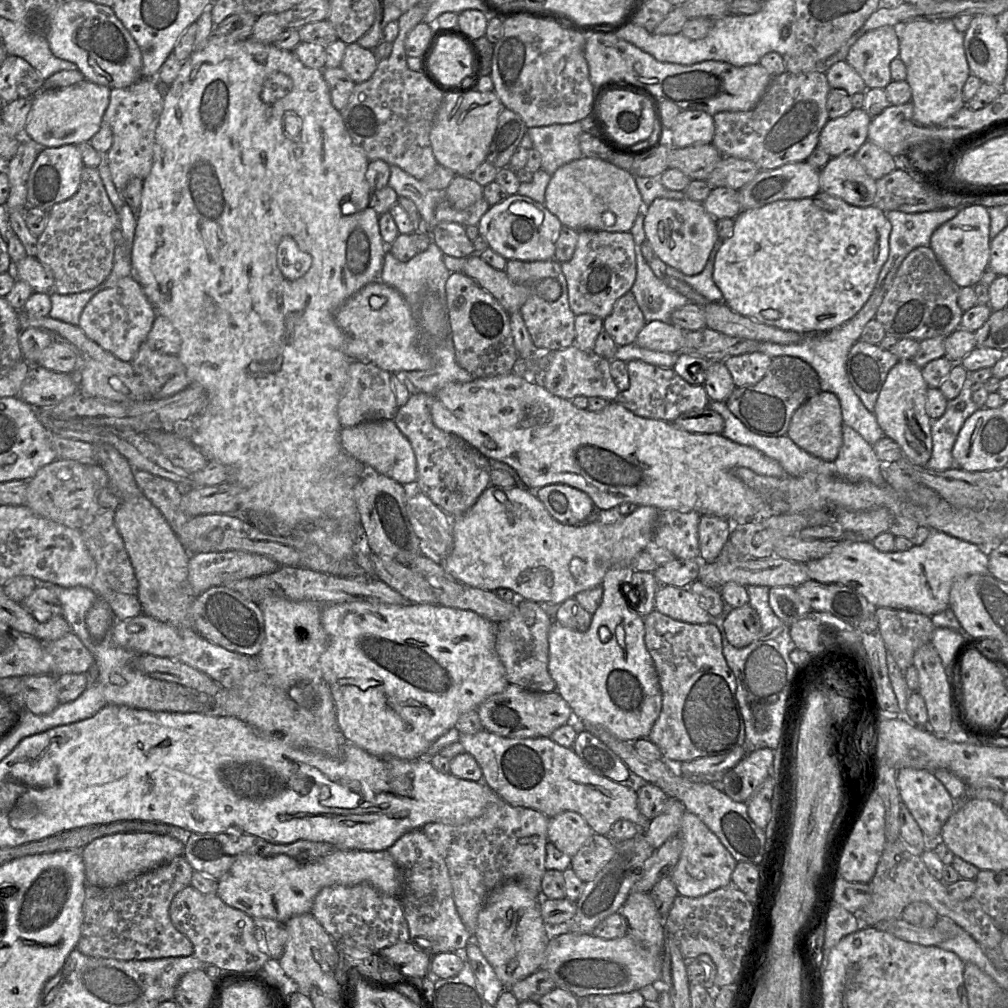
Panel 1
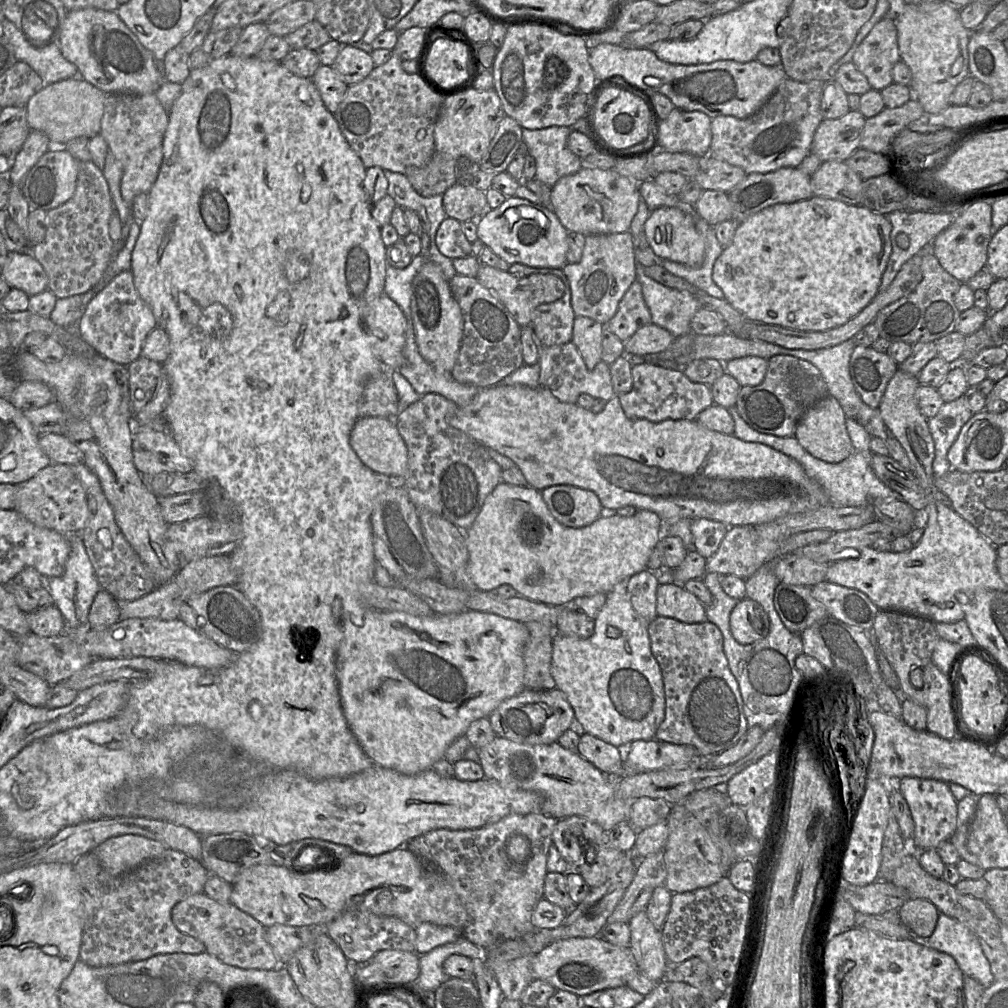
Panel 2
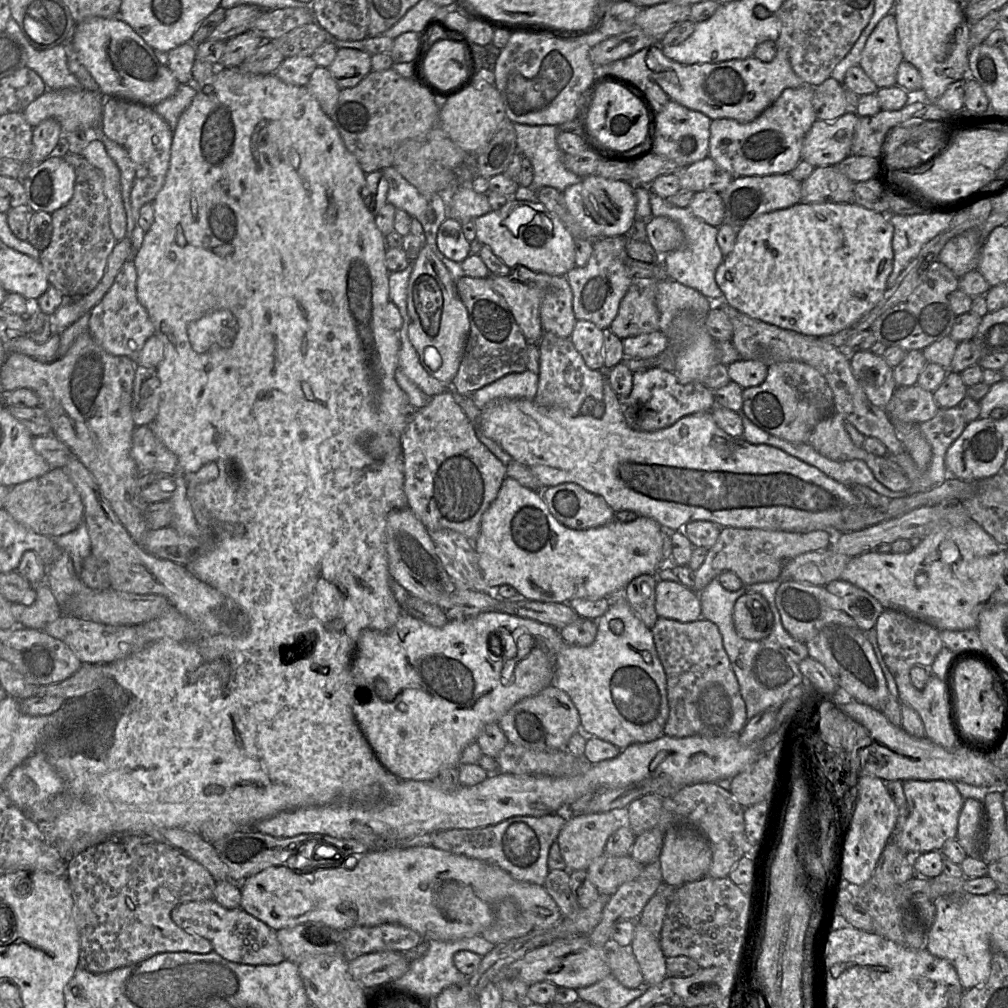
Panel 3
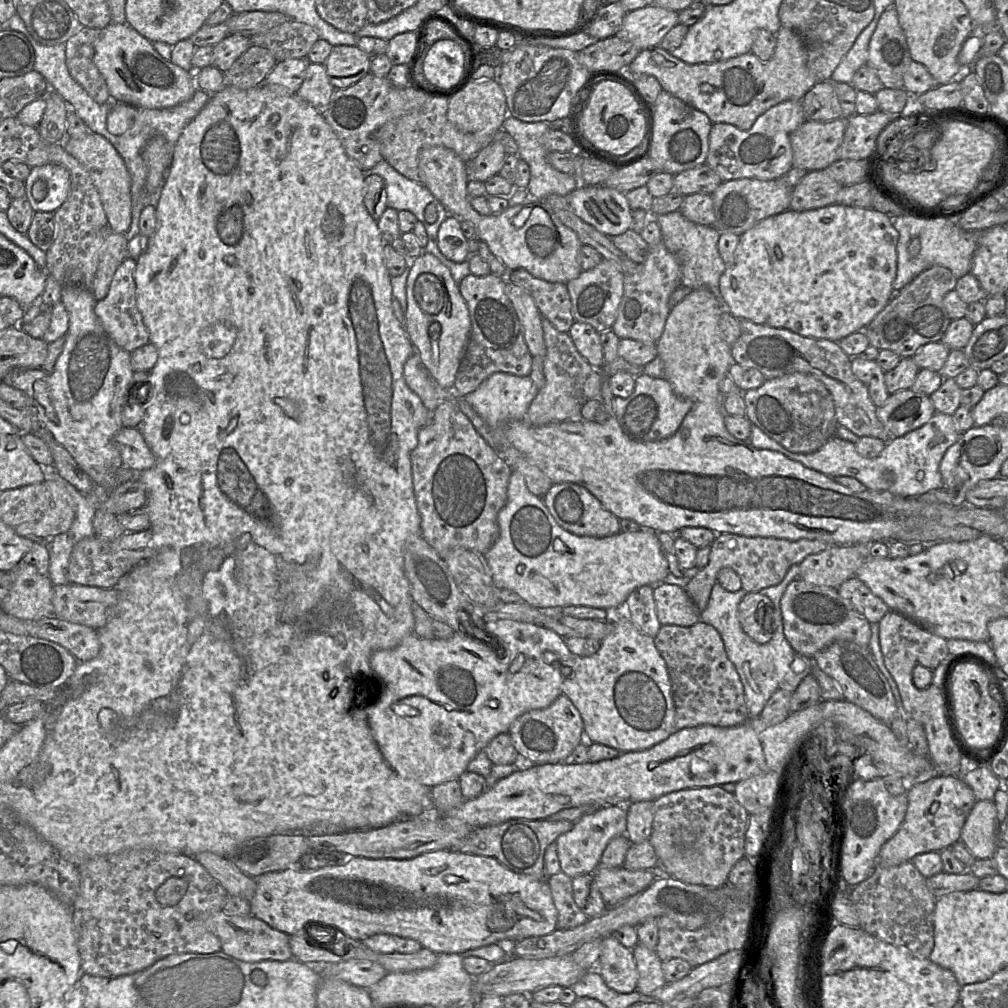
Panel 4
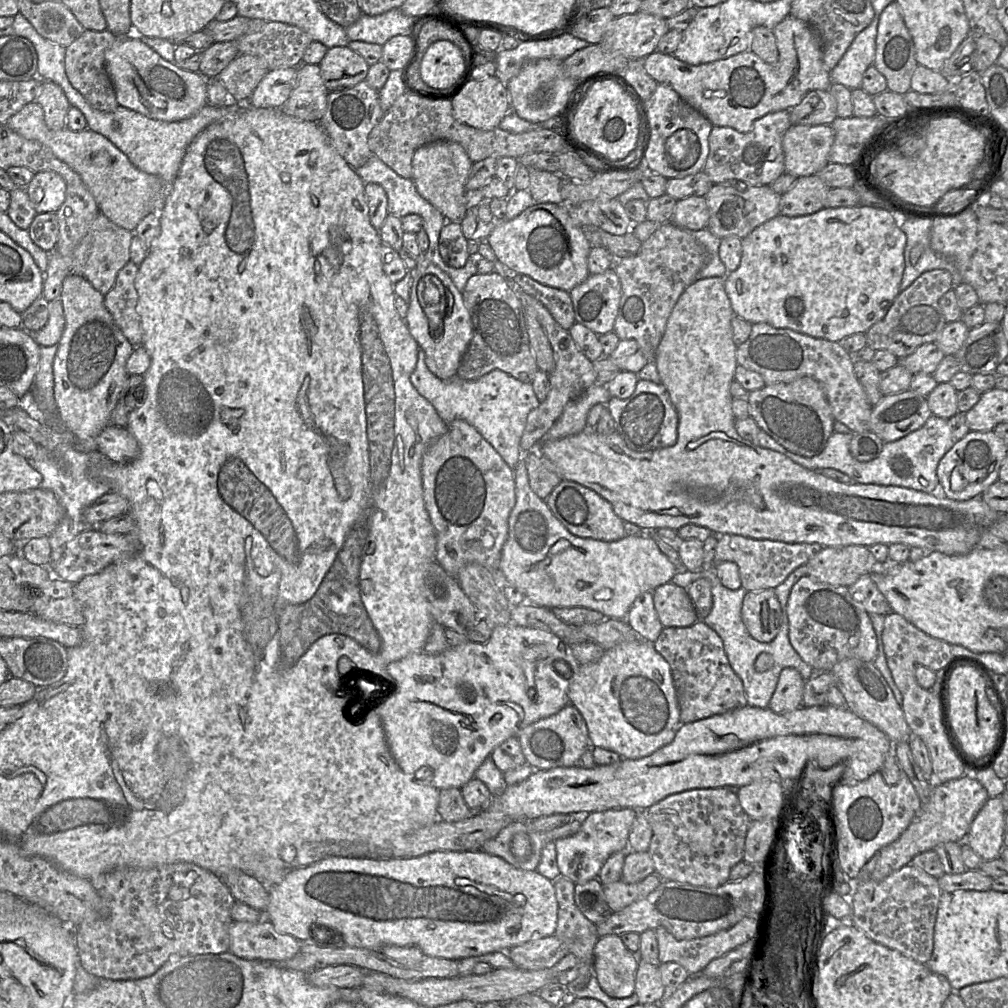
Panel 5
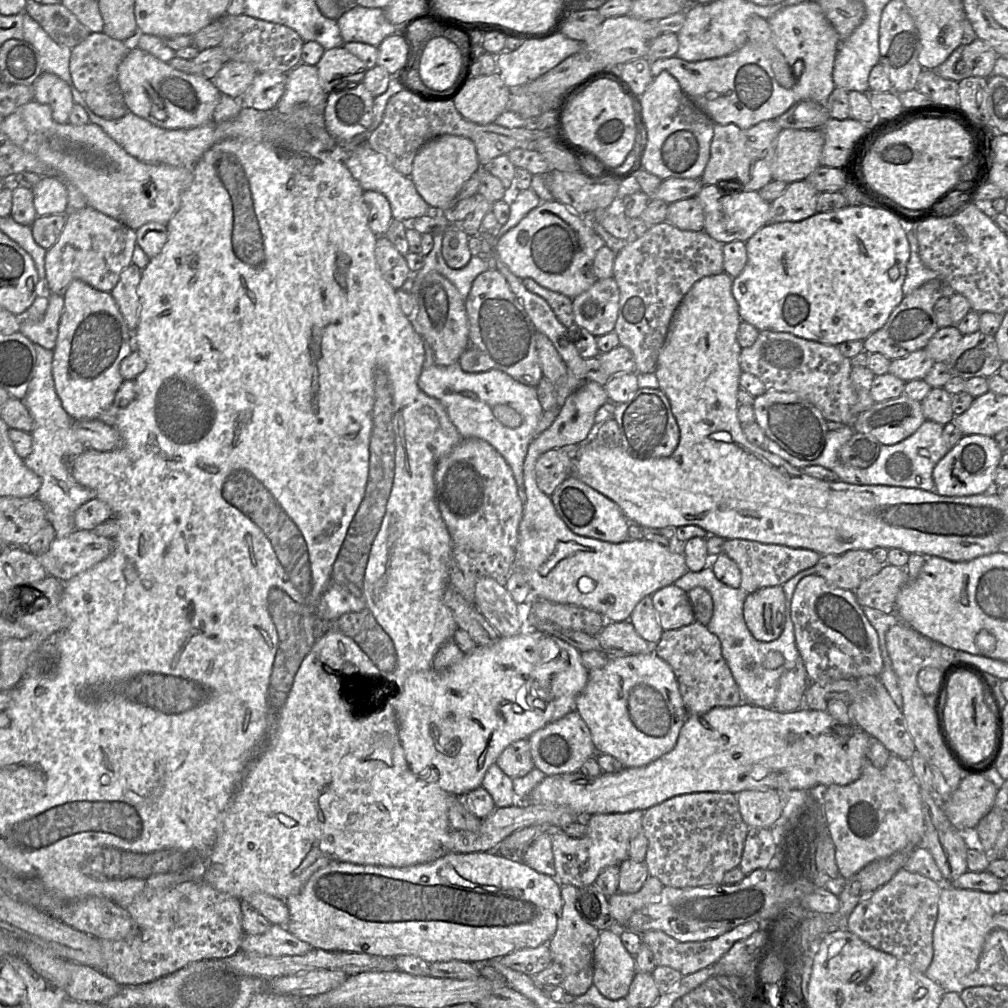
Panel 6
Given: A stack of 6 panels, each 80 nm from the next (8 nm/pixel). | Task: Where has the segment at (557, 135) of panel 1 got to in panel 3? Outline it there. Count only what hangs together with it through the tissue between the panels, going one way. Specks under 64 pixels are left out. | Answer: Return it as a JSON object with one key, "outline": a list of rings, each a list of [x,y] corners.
{"outline":[[[514,123],[516,132],[517,151],[530,160],[533,166],[533,180],[529,188],[537,190],[541,187],[553,187],[563,192],[567,187],[574,185],[583,177],[569,171],[563,163],[565,153],[558,147],[556,137],[559,133],[557,125],[527,125]]]}

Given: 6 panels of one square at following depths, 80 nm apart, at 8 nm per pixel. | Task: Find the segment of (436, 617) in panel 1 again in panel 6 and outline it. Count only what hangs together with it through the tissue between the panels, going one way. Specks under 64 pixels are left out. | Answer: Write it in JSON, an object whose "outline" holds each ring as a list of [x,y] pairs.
{"outline":[[[526,629],[515,636],[500,637],[498,642],[492,646],[476,646],[472,651],[465,654],[461,660],[444,670],[436,671],[430,668],[425,671],[411,673],[404,680],[402,687],[397,689],[390,698],[396,713],[399,739],[411,771],[419,774],[428,768],[432,769],[437,777],[438,785],[452,796],[461,797],[482,786],[488,768],[496,763],[497,758],[507,746],[517,740],[528,739],[535,731],[543,728],[548,723],[561,719],[575,709],[575,699],[585,688],[588,675],[589,671],[582,664],[581,652],[574,646],[554,635],[532,629]]]}

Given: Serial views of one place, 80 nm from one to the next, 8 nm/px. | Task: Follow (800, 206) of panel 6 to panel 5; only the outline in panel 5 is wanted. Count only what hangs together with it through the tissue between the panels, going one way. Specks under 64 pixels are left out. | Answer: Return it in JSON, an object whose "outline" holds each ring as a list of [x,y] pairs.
{"outline":[[[817,175],[798,177],[793,186],[780,199],[780,214],[803,216],[825,207],[830,187]]]}

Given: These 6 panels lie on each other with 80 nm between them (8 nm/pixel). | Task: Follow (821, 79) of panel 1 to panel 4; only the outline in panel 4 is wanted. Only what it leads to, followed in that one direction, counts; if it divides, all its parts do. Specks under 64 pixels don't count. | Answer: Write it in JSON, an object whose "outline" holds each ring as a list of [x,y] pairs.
{"outline":[[[787,100],[771,107],[760,115],[749,130],[741,130],[728,123],[712,123],[706,163],[720,176],[722,182],[741,178],[779,179],[793,167],[790,135],[805,121],[801,101]]]}

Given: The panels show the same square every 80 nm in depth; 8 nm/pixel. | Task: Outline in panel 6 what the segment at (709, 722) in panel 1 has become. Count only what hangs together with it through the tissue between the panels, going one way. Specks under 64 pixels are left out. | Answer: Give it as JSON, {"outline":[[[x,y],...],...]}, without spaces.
{"outline":[[[694,621],[678,629],[663,631],[653,651],[671,666],[689,714],[703,714],[714,707],[734,707],[744,701],[722,656],[720,640],[701,623]]]}

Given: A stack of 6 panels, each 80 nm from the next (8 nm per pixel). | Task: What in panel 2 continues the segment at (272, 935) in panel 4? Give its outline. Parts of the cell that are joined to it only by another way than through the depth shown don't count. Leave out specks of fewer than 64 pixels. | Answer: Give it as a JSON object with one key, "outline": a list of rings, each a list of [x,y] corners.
{"outline":[[[204,892],[191,895],[174,905],[171,919],[175,927],[205,946],[205,952],[221,962],[243,969],[272,970],[277,960],[271,946],[264,939],[264,926],[232,903],[220,903]]]}

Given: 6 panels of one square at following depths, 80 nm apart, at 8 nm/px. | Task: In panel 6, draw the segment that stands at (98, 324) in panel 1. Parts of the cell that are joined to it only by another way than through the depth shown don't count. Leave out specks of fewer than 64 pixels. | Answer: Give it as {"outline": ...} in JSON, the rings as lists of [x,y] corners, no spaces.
{"outline":[[[130,264],[124,269],[117,285],[110,292],[130,331],[134,332],[139,322],[139,297],[137,288],[142,270]]]}

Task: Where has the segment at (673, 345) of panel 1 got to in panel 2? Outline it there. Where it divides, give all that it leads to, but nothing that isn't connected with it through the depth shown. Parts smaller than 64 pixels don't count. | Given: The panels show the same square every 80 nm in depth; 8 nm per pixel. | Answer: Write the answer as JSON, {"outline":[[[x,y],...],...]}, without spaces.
{"outline":[[[653,322],[638,329],[624,342],[625,355],[632,359],[646,359],[664,351],[674,341],[673,335]]]}

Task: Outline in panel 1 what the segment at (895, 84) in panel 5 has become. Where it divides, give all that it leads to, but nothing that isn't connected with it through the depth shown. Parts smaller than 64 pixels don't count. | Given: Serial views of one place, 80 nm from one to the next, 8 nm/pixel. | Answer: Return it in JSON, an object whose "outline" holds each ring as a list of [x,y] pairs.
{"outline":[[[883,26],[864,33],[849,49],[845,61],[865,82],[867,89],[885,88],[891,81],[890,63],[899,58],[899,28]]]}

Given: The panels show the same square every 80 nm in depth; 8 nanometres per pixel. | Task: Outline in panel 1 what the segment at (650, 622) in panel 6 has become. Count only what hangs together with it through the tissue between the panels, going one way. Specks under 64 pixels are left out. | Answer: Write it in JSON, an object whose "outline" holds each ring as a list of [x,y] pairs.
{"outline":[[[631,571],[627,581],[627,596],[640,615],[646,616],[655,609],[657,585],[653,572]]]}

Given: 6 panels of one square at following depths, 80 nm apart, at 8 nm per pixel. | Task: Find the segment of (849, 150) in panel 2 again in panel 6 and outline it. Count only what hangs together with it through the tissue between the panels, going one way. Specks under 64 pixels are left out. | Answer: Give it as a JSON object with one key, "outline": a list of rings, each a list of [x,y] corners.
{"outline":[[[820,128],[782,129],[775,142],[773,180],[792,183],[806,179],[820,166],[824,142]]]}

